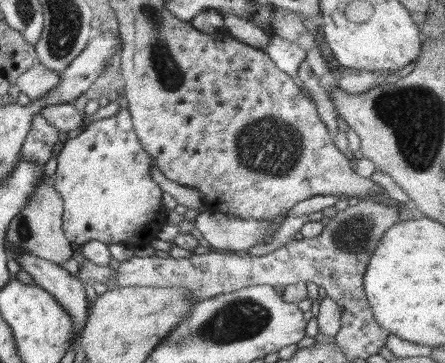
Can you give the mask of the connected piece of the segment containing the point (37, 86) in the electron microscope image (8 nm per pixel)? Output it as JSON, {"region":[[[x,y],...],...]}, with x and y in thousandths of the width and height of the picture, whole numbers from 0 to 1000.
{"region":[[[81,174],[38,215],[38,234],[65,273],[101,267],[126,234],[133,234],[135,204]]]}

